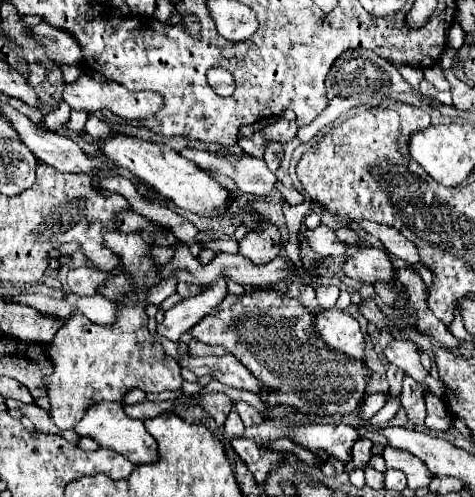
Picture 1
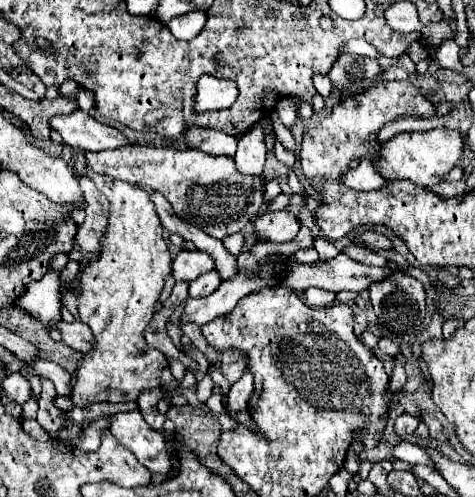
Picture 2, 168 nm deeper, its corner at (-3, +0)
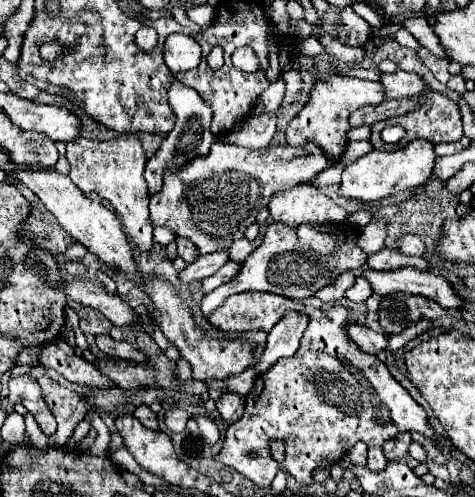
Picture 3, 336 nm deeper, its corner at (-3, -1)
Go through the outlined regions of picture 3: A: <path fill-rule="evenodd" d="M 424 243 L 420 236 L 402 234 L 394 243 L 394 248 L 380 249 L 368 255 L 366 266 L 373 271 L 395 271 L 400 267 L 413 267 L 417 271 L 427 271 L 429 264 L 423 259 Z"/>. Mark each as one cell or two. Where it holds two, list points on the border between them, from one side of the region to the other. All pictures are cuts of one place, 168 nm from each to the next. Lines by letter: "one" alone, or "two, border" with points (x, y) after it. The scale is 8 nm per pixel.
A: two, border (394, 249), (398, 249), (408, 255), (422, 257)

